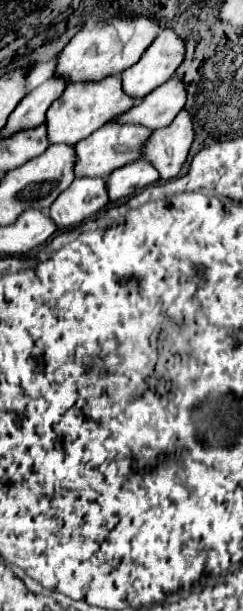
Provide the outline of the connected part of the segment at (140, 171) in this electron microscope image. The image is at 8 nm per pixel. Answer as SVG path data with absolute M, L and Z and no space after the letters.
M146 159L128 163L126 167L120 167L106 177L110 201L120 201L122 197L132 195L136 189L148 187L158 179L160 179L160 173L152 167L152 163L146 163Z

